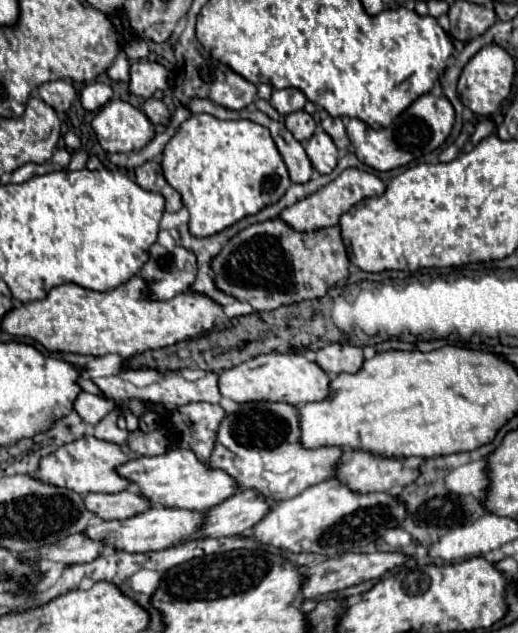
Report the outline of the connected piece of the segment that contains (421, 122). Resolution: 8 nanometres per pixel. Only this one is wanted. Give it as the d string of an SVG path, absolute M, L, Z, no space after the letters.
M431 93L419 97L411 103L387 129L371 129L359 119L347 121L347 135L353 143L353 151L359 161L369 165L375 171L391 171L395 167L403 167L431 151L435 151L451 133L455 121L455 111L445 97L433 97Z

